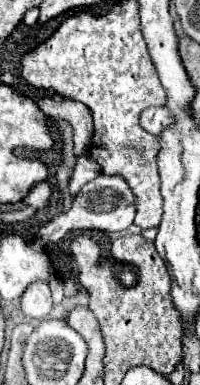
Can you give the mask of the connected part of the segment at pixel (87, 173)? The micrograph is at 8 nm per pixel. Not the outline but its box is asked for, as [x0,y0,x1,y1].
[69,153,99,197]

